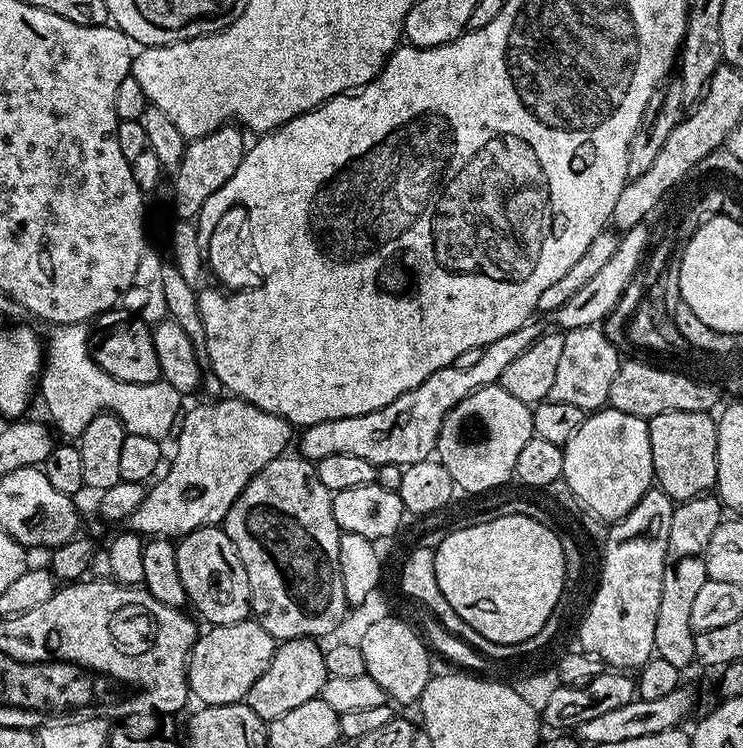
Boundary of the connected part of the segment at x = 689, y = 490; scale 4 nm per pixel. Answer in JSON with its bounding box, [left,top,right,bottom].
[648,412,716,502]

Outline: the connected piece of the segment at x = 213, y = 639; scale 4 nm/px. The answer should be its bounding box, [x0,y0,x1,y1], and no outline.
[188,618,278,706]

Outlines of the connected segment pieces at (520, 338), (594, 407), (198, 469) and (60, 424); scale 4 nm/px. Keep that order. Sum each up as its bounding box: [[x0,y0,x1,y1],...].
[[299,322,542,466],[549,326,622,414],[126,398,293,538],[38,324,181,441]]

